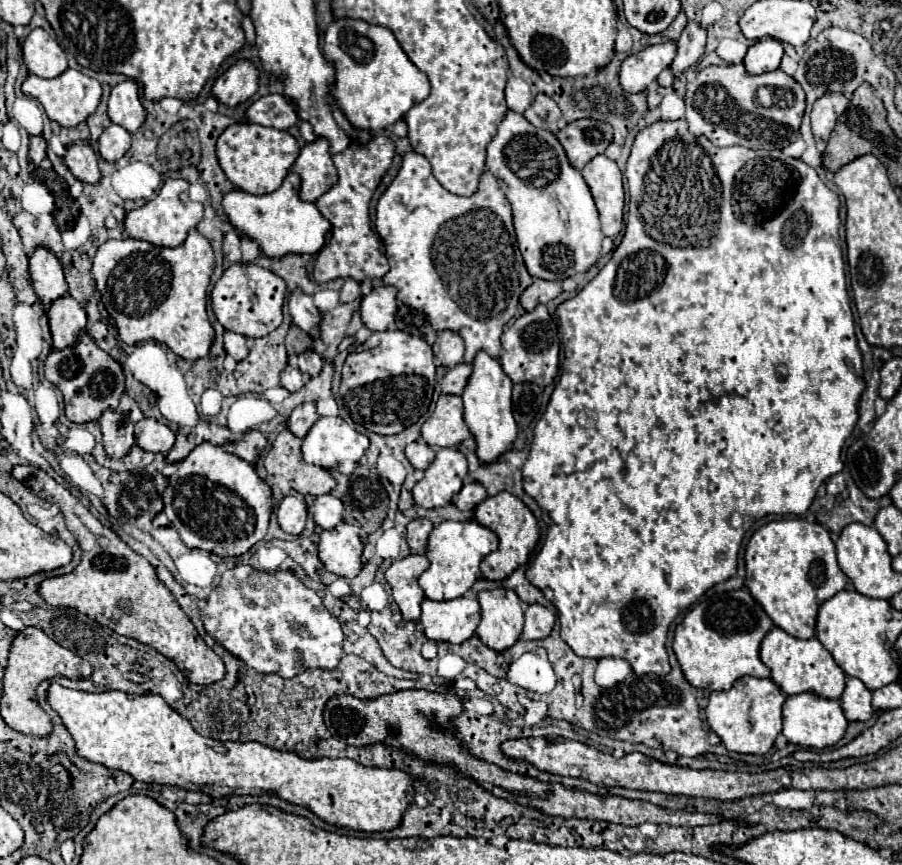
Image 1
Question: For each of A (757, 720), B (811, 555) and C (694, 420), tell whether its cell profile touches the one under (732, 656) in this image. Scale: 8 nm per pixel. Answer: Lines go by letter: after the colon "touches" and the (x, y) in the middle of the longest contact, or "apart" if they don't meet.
A: touches (738, 679)
B: touches (760, 605)
C: touches (694, 603)

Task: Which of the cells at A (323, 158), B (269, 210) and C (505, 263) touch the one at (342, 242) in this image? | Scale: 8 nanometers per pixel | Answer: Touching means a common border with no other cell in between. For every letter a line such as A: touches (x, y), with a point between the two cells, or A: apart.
A: touches (335, 182)
B: touches (329, 228)
C: touches (383, 253)

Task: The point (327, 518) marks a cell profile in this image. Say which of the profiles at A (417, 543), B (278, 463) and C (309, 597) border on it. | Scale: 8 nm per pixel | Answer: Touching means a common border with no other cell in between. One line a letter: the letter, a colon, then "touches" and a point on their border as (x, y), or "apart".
A: apart
B: touches (320, 495)
C: apart

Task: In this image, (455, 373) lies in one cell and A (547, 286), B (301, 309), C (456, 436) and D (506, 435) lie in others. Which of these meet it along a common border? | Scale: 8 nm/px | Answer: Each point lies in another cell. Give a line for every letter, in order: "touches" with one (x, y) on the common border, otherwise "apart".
A: apart
B: apart
C: touches (451, 394)
D: touches (469, 379)

